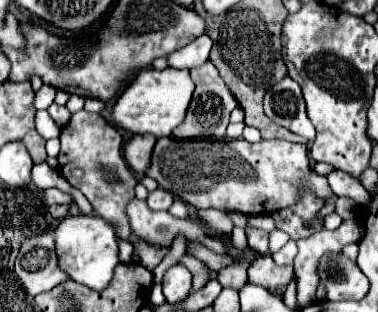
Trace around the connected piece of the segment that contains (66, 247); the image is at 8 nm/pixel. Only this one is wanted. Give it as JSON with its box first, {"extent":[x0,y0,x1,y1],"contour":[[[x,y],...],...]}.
{"extent":[55,215,119,291],"contour":[[[67,215],[55,229],[55,251],[59,267],[67,273],[67,277],[95,291],[103,291],[109,285],[113,269],[119,265],[115,229],[107,221],[101,221],[99,215]]]}

